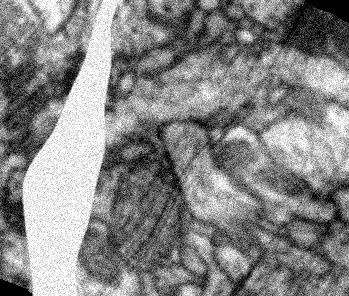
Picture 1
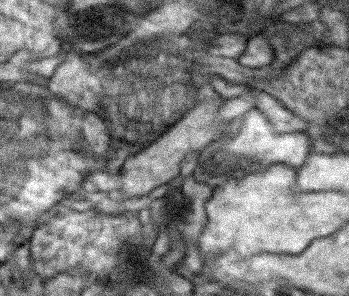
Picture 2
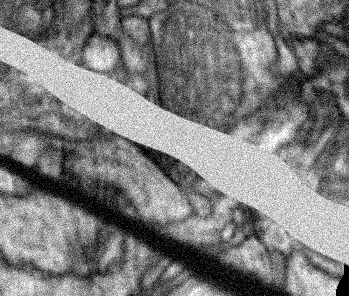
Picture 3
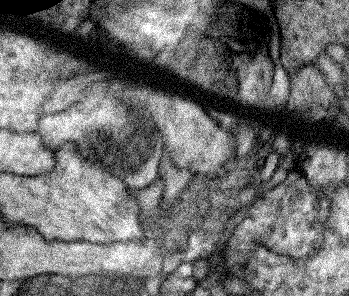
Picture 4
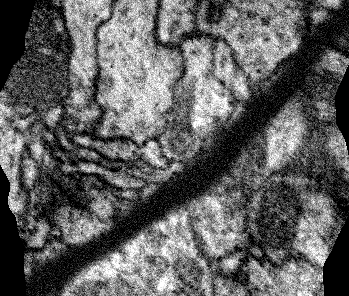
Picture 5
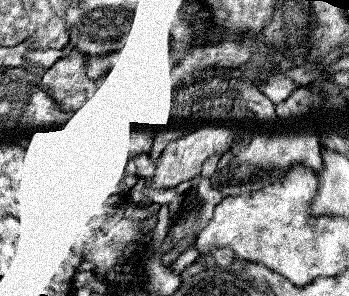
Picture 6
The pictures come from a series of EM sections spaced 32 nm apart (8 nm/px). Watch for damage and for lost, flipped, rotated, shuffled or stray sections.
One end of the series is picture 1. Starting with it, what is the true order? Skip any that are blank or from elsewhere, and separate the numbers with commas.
1, 3, 4, 5, 2, 6

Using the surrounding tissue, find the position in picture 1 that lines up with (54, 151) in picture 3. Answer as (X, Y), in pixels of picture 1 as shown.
(271, 220)

